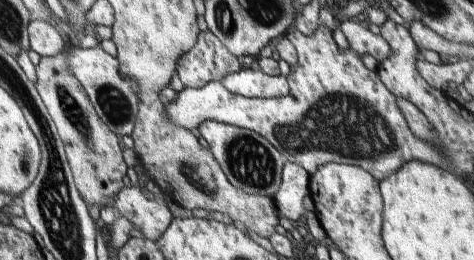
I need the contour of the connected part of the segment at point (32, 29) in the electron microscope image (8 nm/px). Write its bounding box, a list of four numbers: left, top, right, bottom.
[29,20,66,57]

